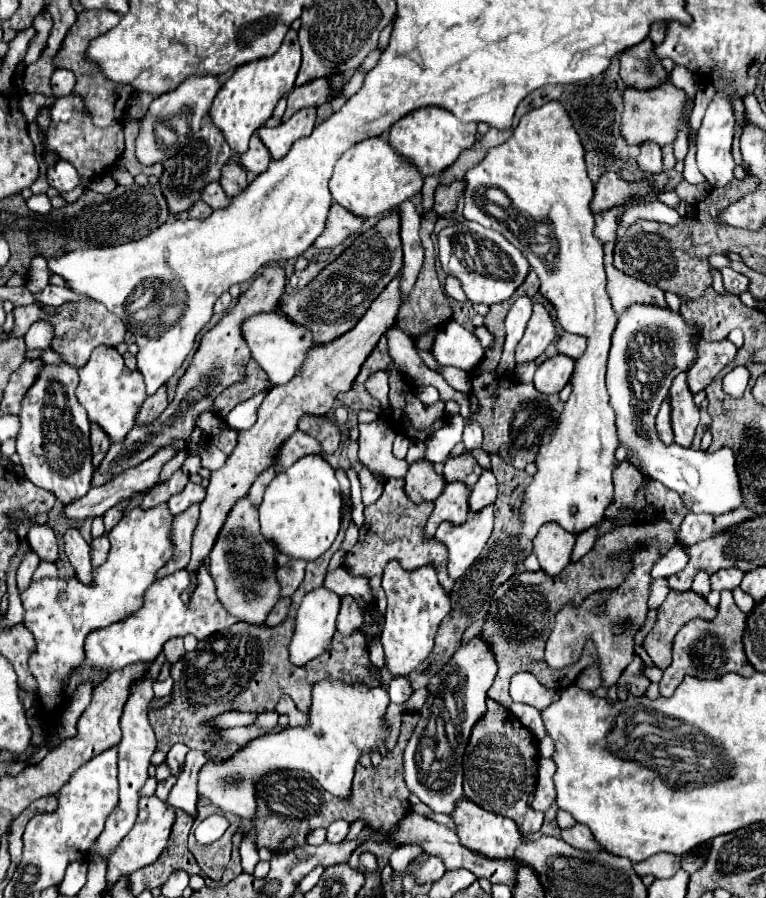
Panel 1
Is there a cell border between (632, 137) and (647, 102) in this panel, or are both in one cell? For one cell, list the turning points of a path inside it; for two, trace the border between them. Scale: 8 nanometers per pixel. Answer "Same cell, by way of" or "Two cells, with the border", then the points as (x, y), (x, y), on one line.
Same cell, by way of (640, 120)

